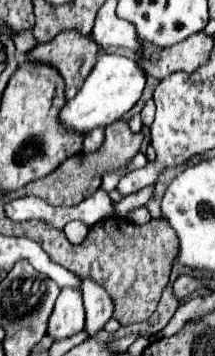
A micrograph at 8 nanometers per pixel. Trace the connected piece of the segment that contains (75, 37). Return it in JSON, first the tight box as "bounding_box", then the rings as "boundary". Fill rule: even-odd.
{"bounding_box":[25,30,97,98],"boundary":[[[67,30],[57,34],[51,42],[37,44],[33,50],[25,54],[25,60],[43,62],[53,66],[61,78],[65,80],[65,96],[73,98],[89,72],[95,66],[97,58],[97,44],[91,38],[85,38],[77,30]],[[79,62],[81,62],[81,76],[79,76]]]}

